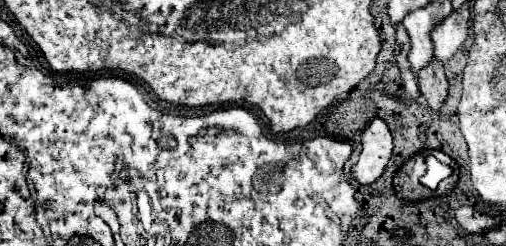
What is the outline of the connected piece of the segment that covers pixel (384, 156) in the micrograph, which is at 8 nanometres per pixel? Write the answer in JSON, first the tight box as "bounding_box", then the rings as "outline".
{"bounding_box":[353,118,391,186],"outline":[[[375,118],[361,136],[361,156],[359,162],[353,166],[353,178],[367,186],[373,184],[385,170],[391,158],[391,132],[381,118]]]}

